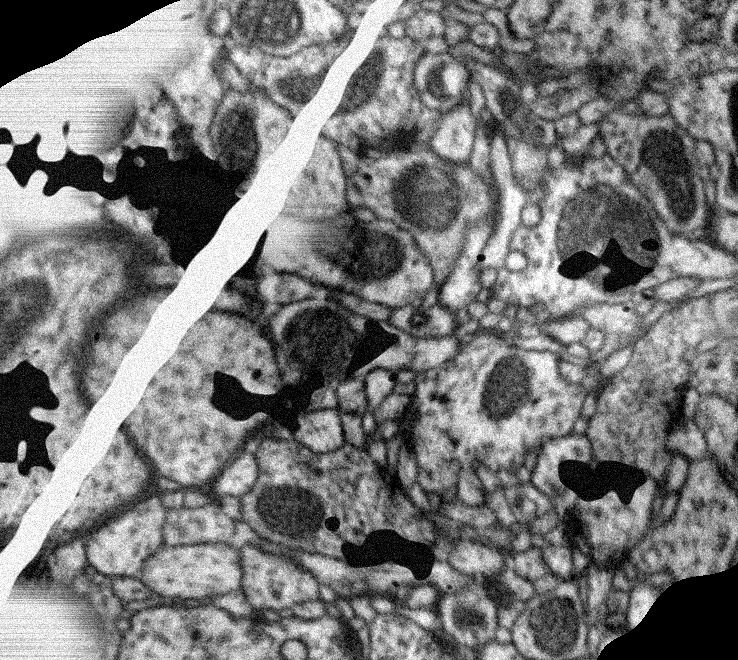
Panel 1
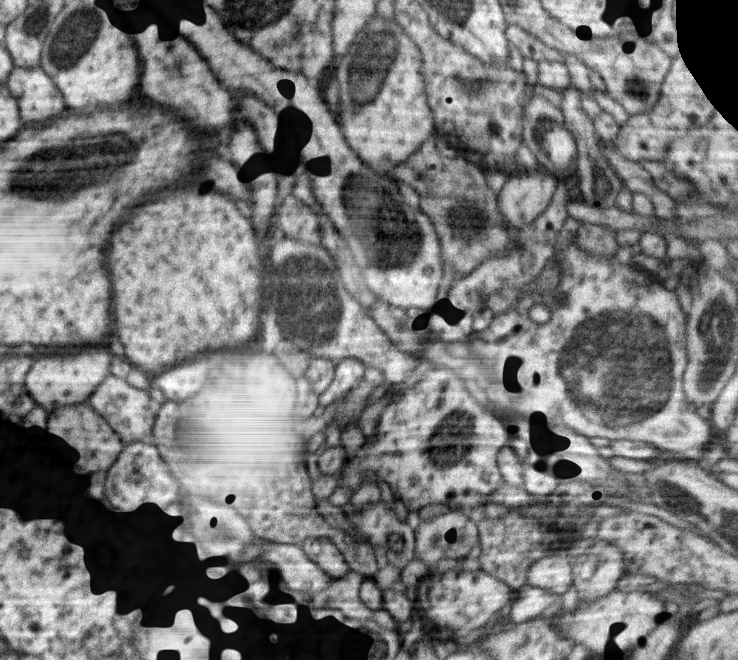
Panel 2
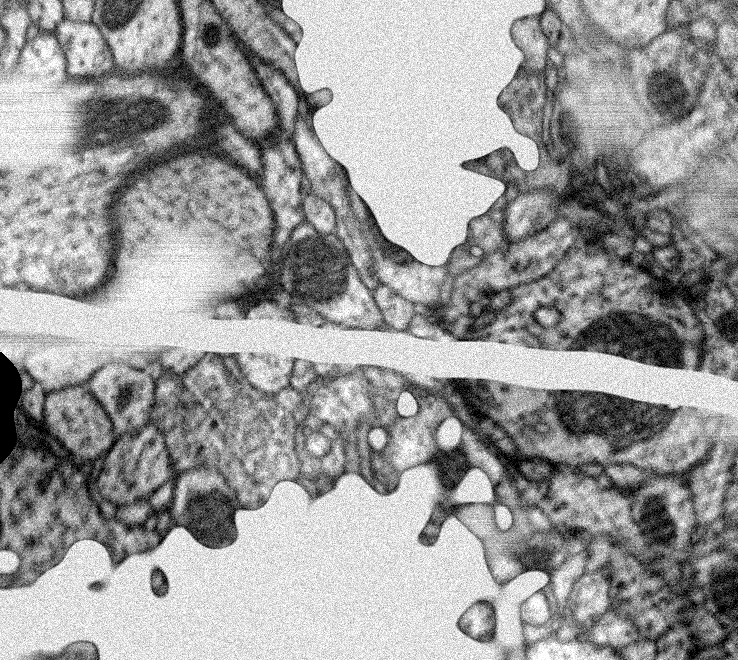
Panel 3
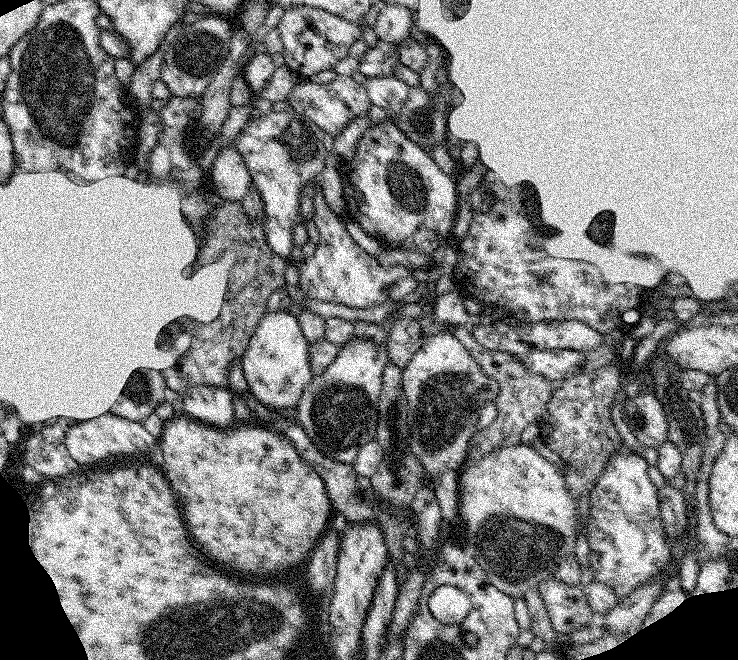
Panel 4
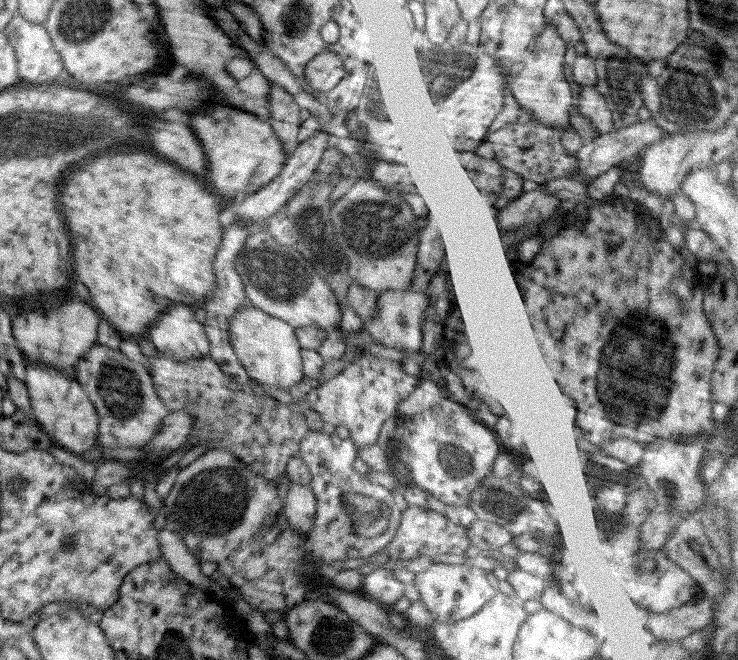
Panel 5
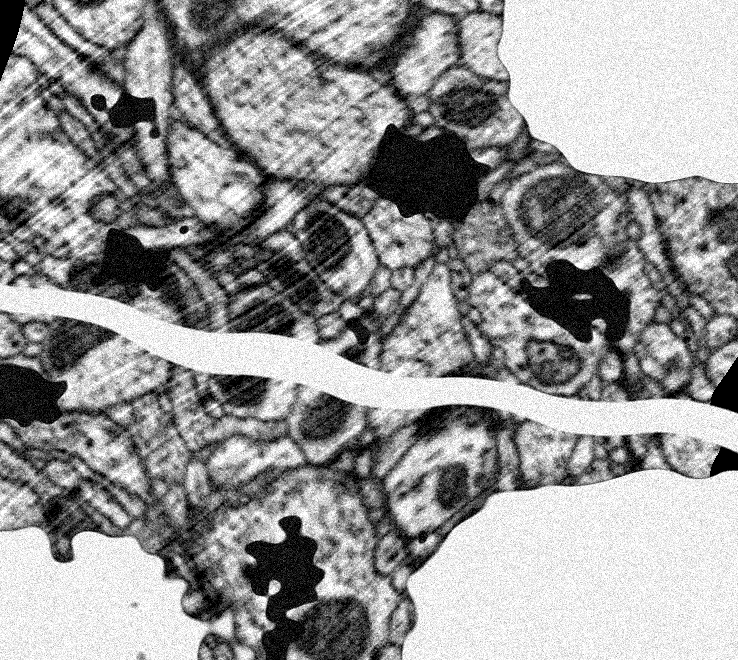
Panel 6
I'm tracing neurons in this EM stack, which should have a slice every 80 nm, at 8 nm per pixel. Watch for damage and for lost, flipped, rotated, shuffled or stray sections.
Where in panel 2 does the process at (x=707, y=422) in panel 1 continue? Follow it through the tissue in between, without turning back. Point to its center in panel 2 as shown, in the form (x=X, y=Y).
(x=596, y=571)

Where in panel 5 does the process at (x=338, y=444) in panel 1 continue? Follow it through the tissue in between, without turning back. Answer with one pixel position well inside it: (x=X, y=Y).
(x=266, y=346)

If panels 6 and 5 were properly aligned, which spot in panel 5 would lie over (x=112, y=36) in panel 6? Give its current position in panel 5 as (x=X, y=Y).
(x=138, y=51)

